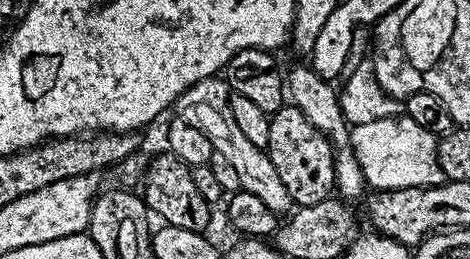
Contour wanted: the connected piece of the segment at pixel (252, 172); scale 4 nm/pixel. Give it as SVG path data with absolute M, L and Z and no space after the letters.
M214 77L199 81L188 87L177 99L176 118L187 121L194 129L202 131L211 141L213 150L223 153L223 157L227 157L227 162L239 173L241 190L262 198L266 202L266 206L278 215L286 214L292 208L292 199L287 193L287 189L284 188L279 173L275 173L275 165L271 165L268 150L251 145L251 141L247 141L247 138L243 137L243 132L238 128L233 113L231 113L230 94L229 84L225 82L224 78Z

